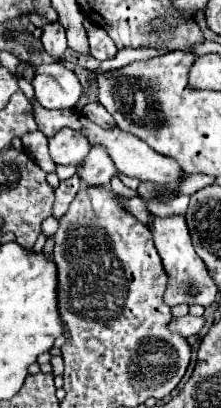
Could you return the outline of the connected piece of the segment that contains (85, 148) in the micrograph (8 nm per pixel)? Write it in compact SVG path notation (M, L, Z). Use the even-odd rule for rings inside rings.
M64 127L48 139L48 147L54 163L78 165L90 151L90 141L82 135L82 131L70 131L70 127Z

